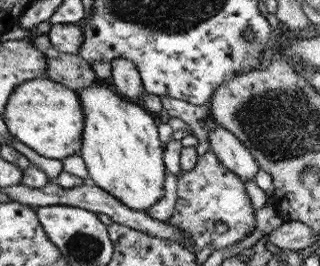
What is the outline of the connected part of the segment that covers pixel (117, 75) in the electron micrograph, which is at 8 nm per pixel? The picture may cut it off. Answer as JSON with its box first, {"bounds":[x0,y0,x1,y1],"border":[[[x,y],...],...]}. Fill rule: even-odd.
{"bounds":[110,59,144,102],"border":[[[115,59],[110,68],[111,84],[115,89],[115,95],[130,102],[141,93],[144,94],[138,71],[135,66],[131,65],[131,61]]]}

